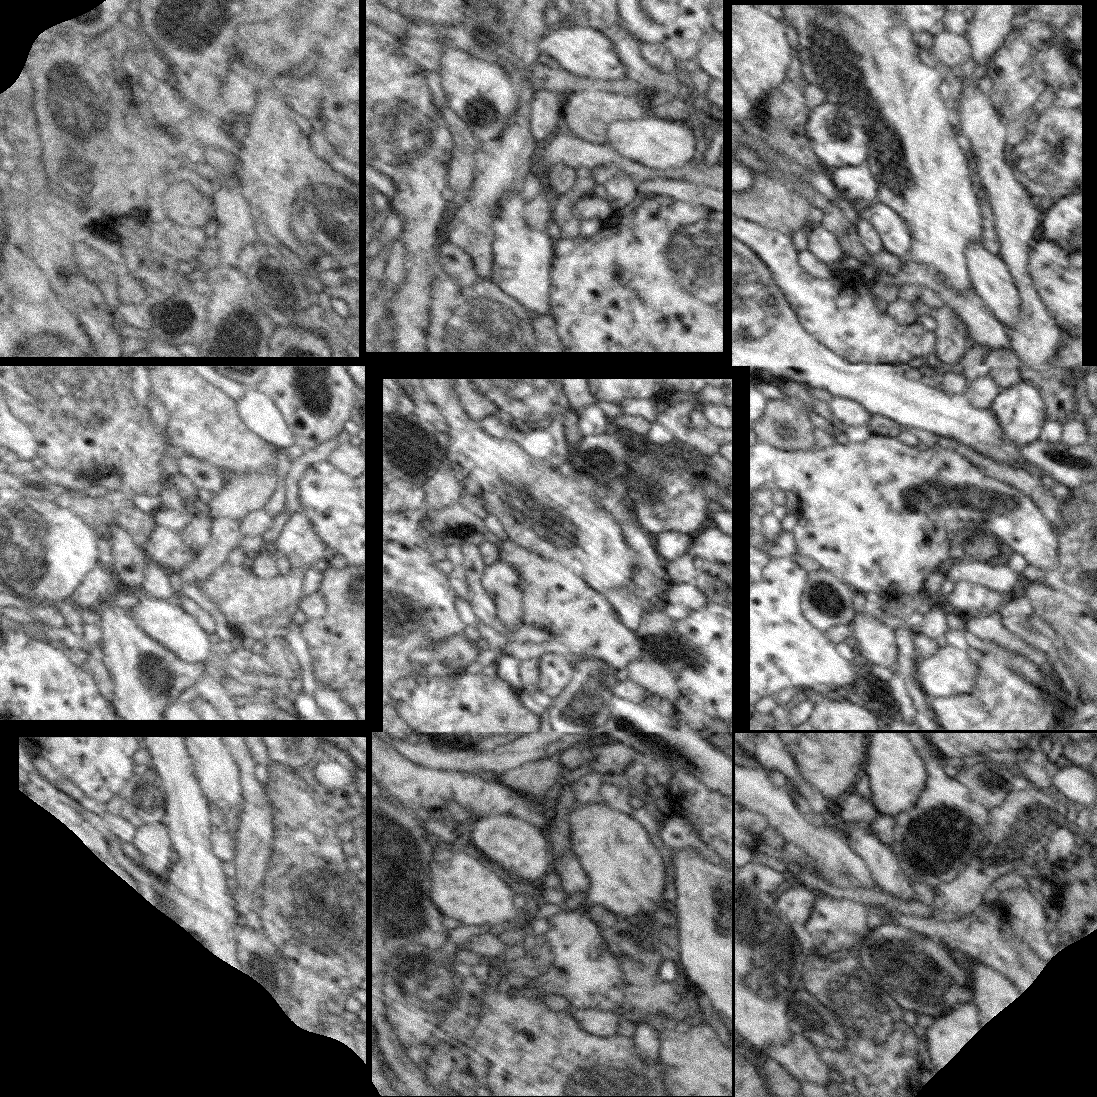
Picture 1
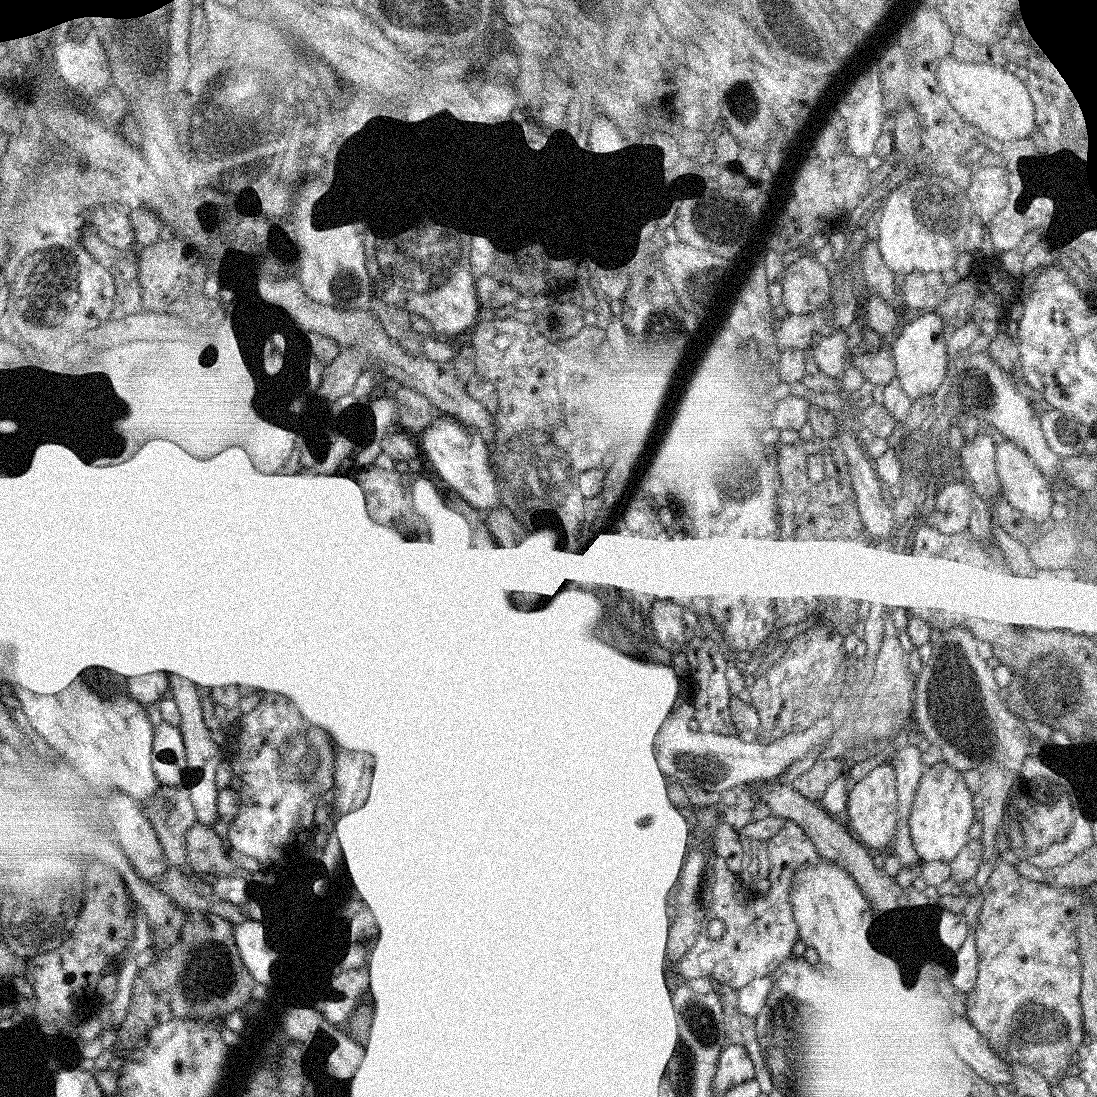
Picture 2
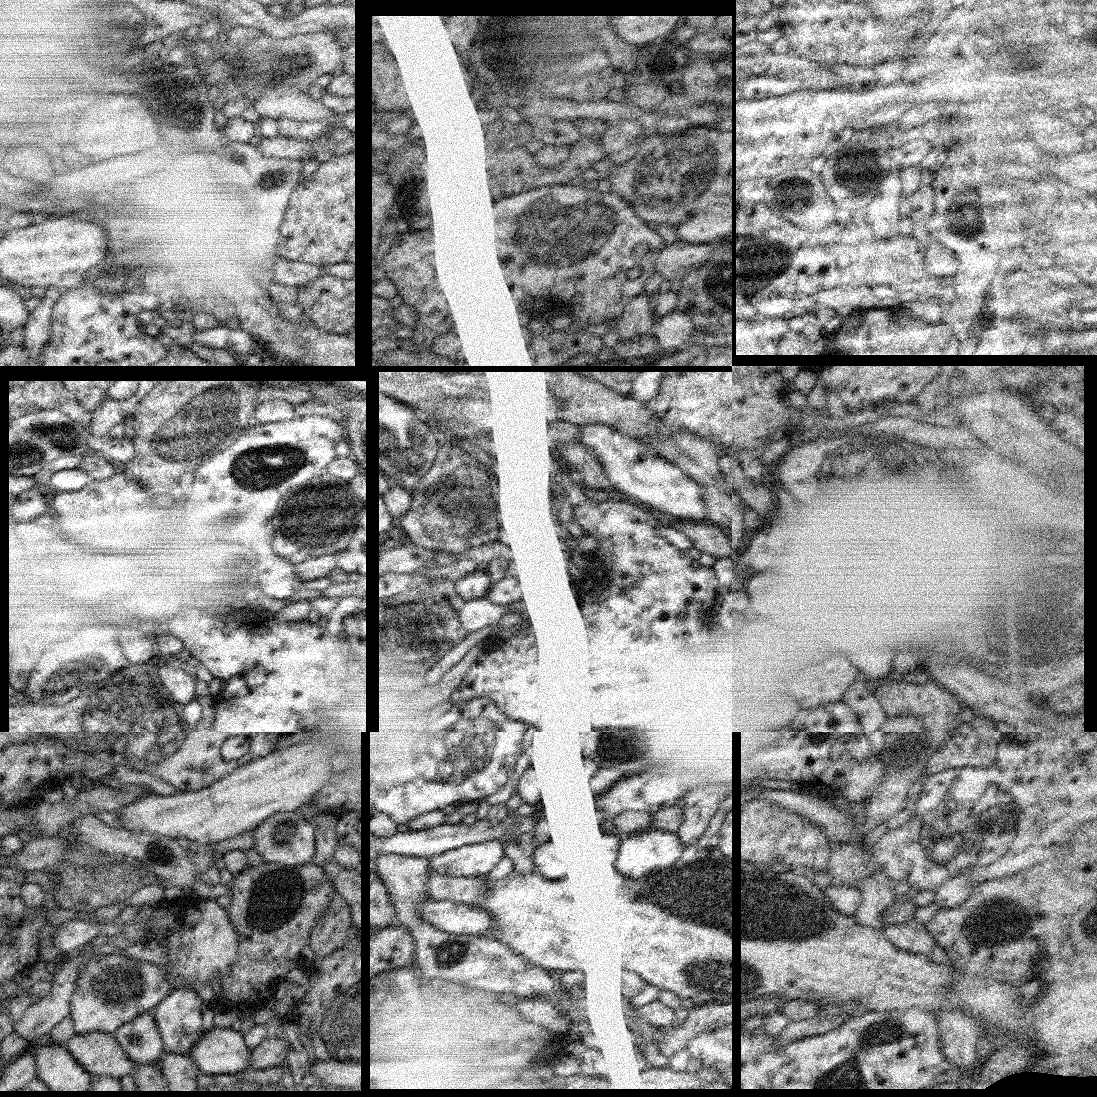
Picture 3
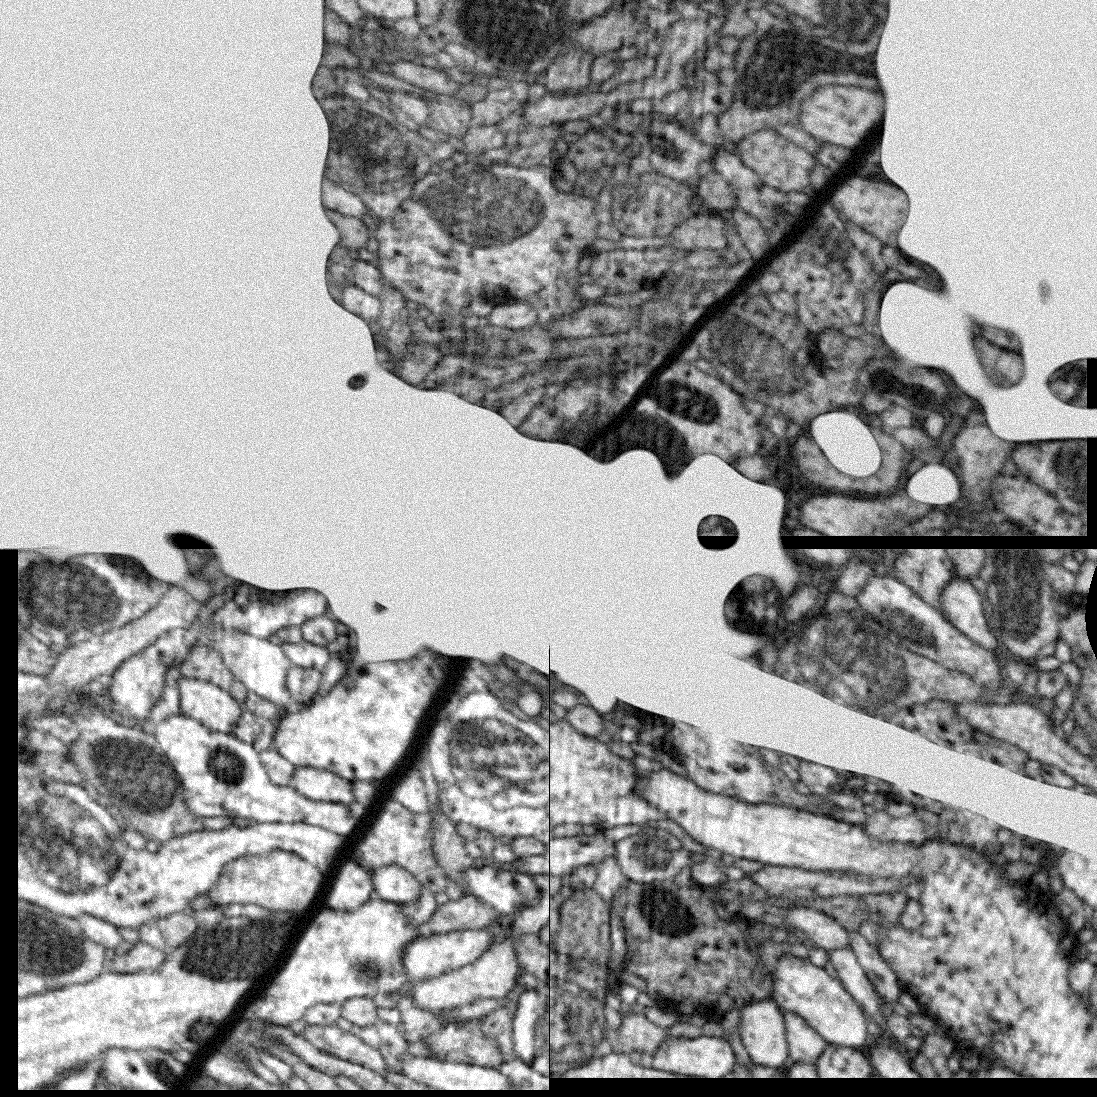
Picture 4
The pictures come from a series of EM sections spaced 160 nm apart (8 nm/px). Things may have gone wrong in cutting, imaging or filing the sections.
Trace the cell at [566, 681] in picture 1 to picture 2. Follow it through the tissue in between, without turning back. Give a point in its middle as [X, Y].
[707, 665]

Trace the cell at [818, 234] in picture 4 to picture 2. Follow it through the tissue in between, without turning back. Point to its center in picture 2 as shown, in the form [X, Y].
[759, 934]

